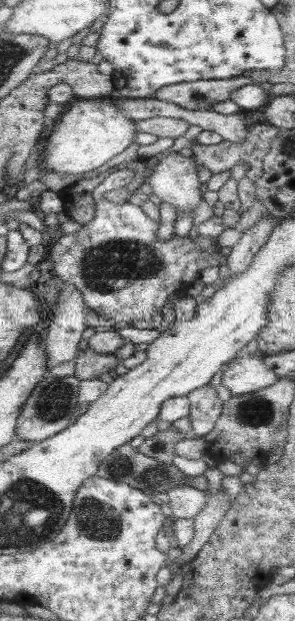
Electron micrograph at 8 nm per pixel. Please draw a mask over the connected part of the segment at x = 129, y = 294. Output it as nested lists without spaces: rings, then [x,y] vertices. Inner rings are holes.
[[[131,169],[111,173],[111,176],[99,188],[95,188],[92,194],[96,208],[94,218],[87,225],[83,225],[79,232],[64,235],[53,247],[48,248],[48,256],[56,261],[57,274],[79,290],[92,310],[101,316],[111,318],[117,325],[128,322],[130,326],[159,329],[164,333],[173,325],[167,323],[163,316],[167,300],[171,295],[177,294],[177,290],[181,290],[183,284],[199,280],[203,270],[211,266],[221,266],[219,256],[222,256],[222,246],[218,238],[207,238],[207,236],[191,240],[189,237],[174,235],[171,240],[162,240],[159,238],[160,224],[143,212],[138,201],[116,204],[107,198],[107,193],[128,186],[135,176],[135,171]]]

